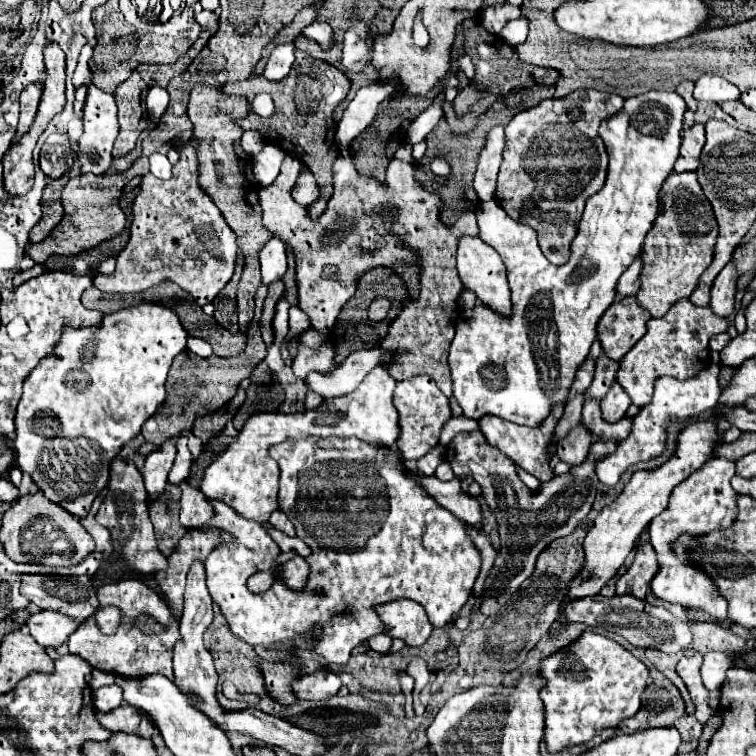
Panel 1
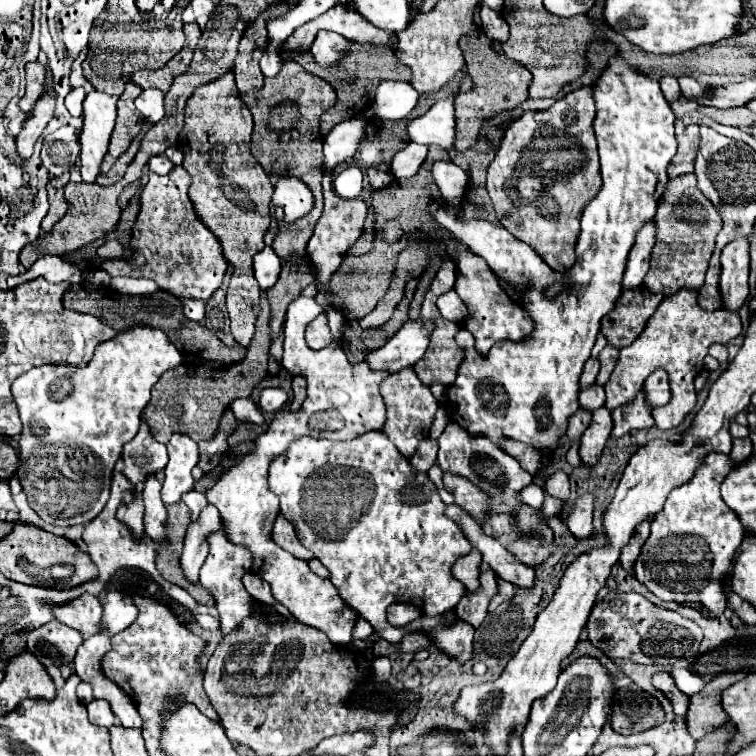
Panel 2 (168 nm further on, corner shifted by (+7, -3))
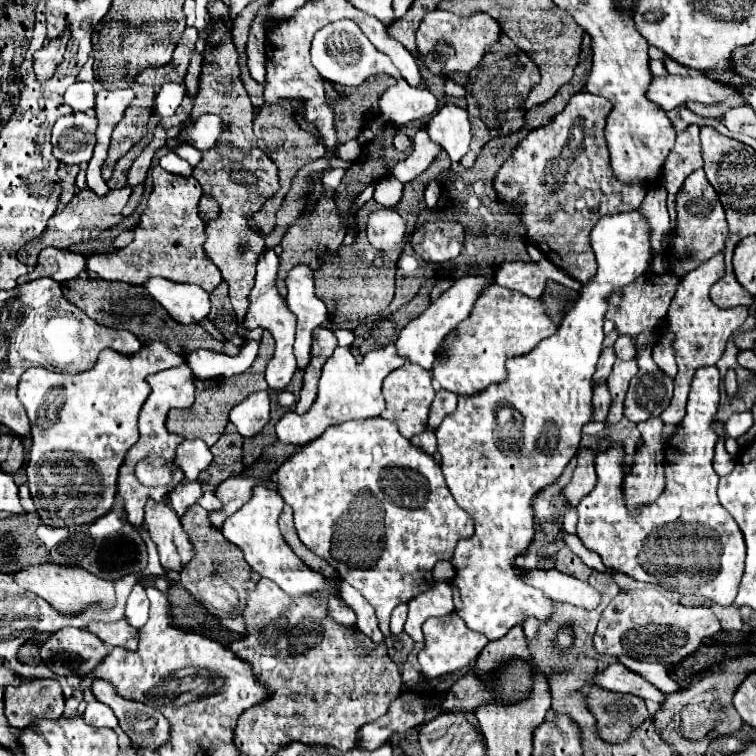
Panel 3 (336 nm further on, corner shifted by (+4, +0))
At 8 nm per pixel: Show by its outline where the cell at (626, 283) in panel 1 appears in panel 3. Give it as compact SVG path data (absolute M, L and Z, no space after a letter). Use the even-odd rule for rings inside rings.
M656 183L648 189L646 199L642 201L640 211L644 213L644 217L648 219L648 223L652 225L652 245L654 245L654 257L662 251L660 249L660 237L664 237L664 233L668 233L670 227L670 217L668 217L668 209L666 209L666 189L662 183Z

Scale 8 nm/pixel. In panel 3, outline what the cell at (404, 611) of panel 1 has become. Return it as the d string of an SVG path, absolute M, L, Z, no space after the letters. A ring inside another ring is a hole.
M402 603L394 609L392 613L392 635L400 635L404 631L404 623L406 623L406 617L408 617L408 605Z

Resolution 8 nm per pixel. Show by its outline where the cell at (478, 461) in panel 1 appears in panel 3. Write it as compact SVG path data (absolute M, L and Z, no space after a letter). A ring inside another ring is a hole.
M646 329L644 333L640 333L636 337L636 349L638 349L638 367L640 371L636 373L636 377L630 381L630 389L626 393L626 401L624 401L624 415L634 421L634 423L640 423L640 421L646 421L648 417L656 417L662 413L662 405L664 409L670 405L672 401L672 391L674 391L674 381L672 377L660 373L660 367L654 363L652 359L652 347L656 343L656 329Z

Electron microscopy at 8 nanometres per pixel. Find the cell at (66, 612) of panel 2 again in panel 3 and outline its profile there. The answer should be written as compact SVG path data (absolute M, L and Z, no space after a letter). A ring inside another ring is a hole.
M94 621L90 623L88 631L98 635L110 647L124 647L128 651L138 649L138 629L128 625L128 621L118 621L118 623Z

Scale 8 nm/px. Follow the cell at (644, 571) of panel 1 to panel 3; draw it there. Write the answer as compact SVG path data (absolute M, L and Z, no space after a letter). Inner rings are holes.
M650 417L648 421L638 423L636 427L642 433L642 445L636 449L632 471L624 479L624 497L628 501L628 509L632 511L640 509L640 505L644 503L652 503L665 487L664 465L662 465L664 461L664 439L662 439L664 423L660 417Z

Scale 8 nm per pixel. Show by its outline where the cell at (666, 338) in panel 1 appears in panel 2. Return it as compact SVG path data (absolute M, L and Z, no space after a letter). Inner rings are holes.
M685 290L665 296L657 308L657 312L647 320L645 330L641 336L631 344L625 346L619 354L619 360L615 364L615 370L611 372L609 382L605 384L607 400L605 406L609 410L615 410L629 400L637 396L641 390L645 378L655 370L663 368L669 374L669 384L671 384L671 402L665 406L657 407L652 410L655 426L661 430L677 428L687 412L695 404L695 388L693 388L693 378L703 370L703 358L707 356L707 348L715 342L727 344L731 338L741 334L741 320L737 312L707 312L699 308L697 304L697 292Z

